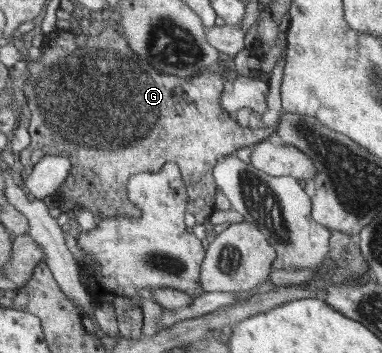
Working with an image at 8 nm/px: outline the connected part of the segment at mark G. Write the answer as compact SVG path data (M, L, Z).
M113 25L112 28L104 30L100 36L76 36L70 32L51 32L50 33L50 56L56 58L46 58L47 37L45 37L42 45L43 55L40 59L31 59L26 55L28 79L25 83L24 98L27 99L26 106L30 108L32 118L30 119L29 133L31 136L31 145L28 145L18 154L18 160L24 166L36 164L42 157L47 154L57 154L58 156L69 157L74 164L72 168L71 178L68 183L61 187L59 195L60 200L77 201L78 206L85 209L91 209L97 218L109 219L113 216L130 217L134 210L131 206L130 192L127 191L127 181L131 176L136 176L138 173L160 171L166 163L176 163L181 170L181 177L186 181L186 186L191 190L190 208L187 212L198 216L198 221L206 222L210 216L214 216L214 212L218 212L218 183L214 178L214 167L221 162L222 157L231 155L234 150L239 150L245 146L267 141L272 132L277 131L276 127L268 126L261 128L242 127L236 121L235 115L221 107L221 95L225 91L228 84L228 72L225 71L225 66L218 69L207 70L205 73L200 73L191 78L182 78L180 76L172 76L158 72L157 69L142 59L130 48L129 40L126 40L126 35L123 34L119 26Z

